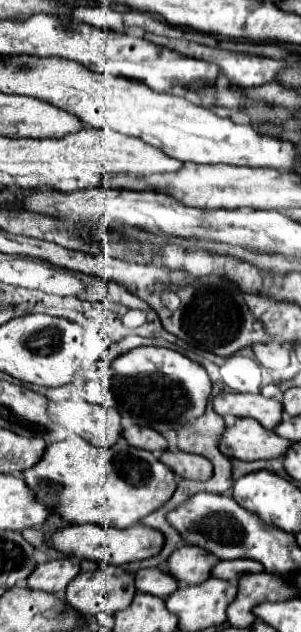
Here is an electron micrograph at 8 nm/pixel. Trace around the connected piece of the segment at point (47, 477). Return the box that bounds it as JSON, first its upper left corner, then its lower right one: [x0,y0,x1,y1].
[22,436,176,528]

